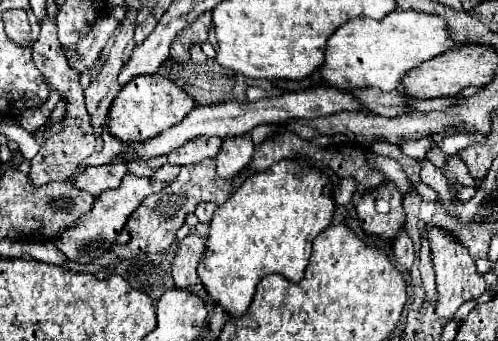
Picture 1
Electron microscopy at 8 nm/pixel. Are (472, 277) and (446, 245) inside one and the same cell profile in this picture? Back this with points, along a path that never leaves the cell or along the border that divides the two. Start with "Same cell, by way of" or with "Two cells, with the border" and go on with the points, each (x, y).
Same cell, by way of (468, 285), (450, 272)

